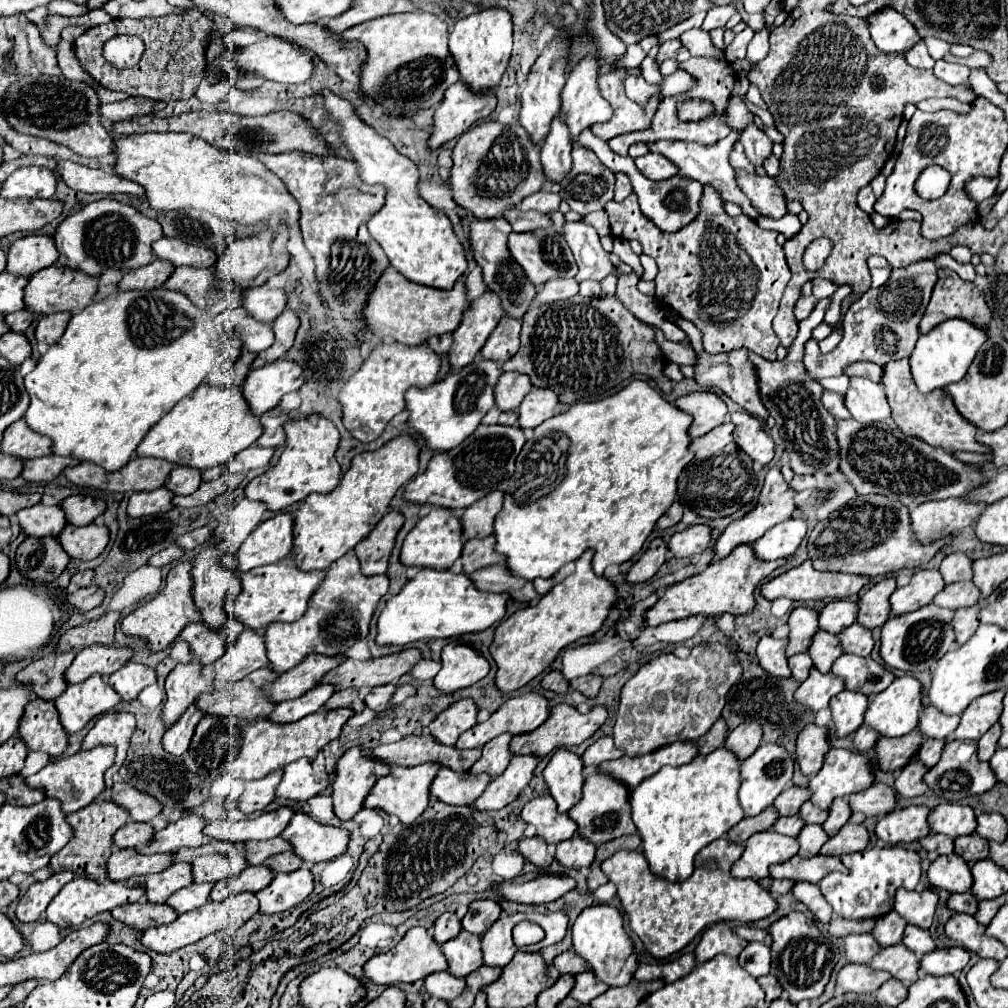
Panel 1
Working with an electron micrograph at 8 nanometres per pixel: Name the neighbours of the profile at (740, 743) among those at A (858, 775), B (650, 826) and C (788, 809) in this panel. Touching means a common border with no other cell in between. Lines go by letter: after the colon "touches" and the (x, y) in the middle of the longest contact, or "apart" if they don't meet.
A: apart
B: touches (732, 752)
C: apart

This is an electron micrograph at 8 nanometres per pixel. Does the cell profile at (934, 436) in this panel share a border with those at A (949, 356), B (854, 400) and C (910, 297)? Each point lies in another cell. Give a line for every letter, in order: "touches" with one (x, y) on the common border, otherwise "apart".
A: touches (915, 382)
B: touches (887, 398)
C: touches (895, 359)

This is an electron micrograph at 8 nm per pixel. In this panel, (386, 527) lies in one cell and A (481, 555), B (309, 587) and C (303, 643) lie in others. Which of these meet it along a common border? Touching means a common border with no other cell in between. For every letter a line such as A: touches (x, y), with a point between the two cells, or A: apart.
A: apart
B: apart
C: touches (361, 568)

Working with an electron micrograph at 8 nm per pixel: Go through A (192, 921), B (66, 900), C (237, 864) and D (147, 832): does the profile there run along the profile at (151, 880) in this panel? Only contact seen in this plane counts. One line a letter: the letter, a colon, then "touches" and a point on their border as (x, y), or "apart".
A: apart
B: touches (136, 885)
C: touches (191, 872)
D: apart

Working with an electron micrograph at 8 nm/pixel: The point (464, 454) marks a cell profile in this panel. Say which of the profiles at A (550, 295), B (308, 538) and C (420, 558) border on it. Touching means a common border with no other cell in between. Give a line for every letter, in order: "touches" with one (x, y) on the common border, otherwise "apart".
A: apart
B: touches (410, 480)
C: touches (447, 507)

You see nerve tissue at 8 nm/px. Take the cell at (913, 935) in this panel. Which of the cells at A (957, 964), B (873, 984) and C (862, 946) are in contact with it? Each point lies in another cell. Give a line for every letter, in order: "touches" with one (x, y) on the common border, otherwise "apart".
A: touches (928, 951)
B: apart
C: apart

